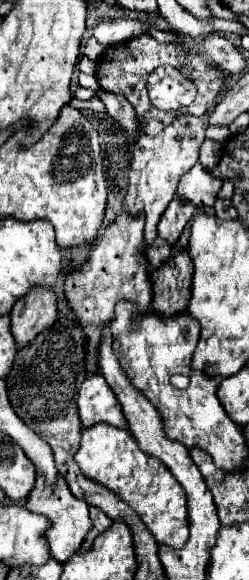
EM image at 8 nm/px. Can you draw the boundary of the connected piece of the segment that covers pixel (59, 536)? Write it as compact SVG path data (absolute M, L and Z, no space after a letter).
M38 472L38 476L36 476L36 486L34 486L34 490L30 492L30 496L28 496L26 508L32 510L32 512L36 512L36 514L42 514L42 516L50 518L52 526L50 526L50 530L46 532L46 538L48 538L48 544L50 544L50 554L52 554L52 558L58 560L58 562L66 562L72 554L76 554L78 548L80 548L80 544L84 542L84 536L86 536L88 530L92 528L92 526L90 526L90 518L88 518L88 504L86 504L84 500L76 498L76 496L70 492L66 480L64 480L60 474L58 474L58 478L56 478L56 482L48 486L48 484L44 482L44 474Z

